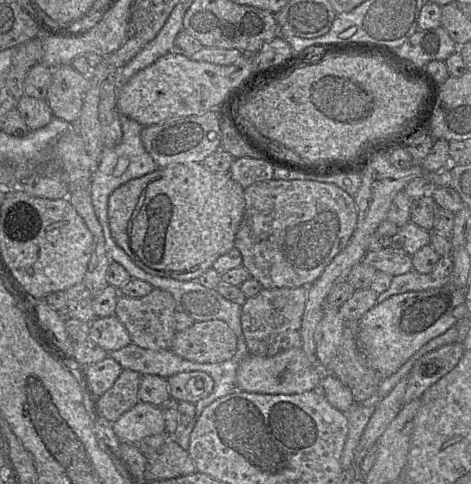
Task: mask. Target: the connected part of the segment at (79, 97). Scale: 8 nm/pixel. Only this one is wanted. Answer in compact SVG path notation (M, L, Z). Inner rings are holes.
M70 64L52 69L52 81L47 93L47 102L53 117L75 122L80 115L88 89L88 77Z

